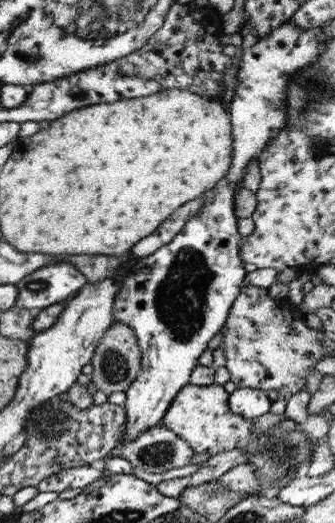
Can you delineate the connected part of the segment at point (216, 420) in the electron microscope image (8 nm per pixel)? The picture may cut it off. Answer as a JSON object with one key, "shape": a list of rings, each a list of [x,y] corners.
{"shape":[[[191,385],[179,389],[171,401],[161,424],[180,439],[183,439],[196,453],[211,453],[213,456],[231,449],[243,449],[247,453],[247,463],[255,467],[254,473],[261,475],[265,481],[277,481],[289,471],[297,471],[305,461],[311,462],[313,451],[312,439],[300,428],[284,431],[277,426],[268,431],[251,431],[255,429],[252,420],[245,419],[229,409],[229,394],[222,385]]]}

